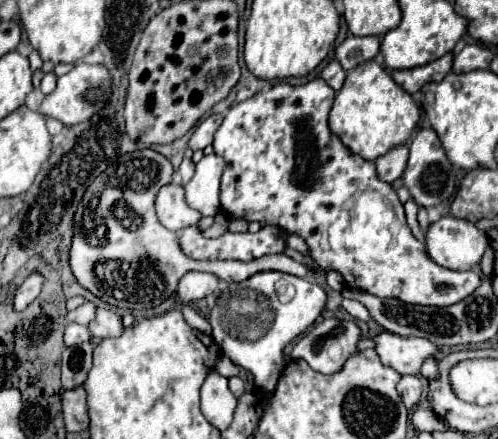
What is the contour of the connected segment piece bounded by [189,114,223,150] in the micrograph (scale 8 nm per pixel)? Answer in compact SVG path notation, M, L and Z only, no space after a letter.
M211 114L209 118L205 118L193 132L191 140L189 140L189 148L191 150L203 150L205 146L209 146L213 142L213 134L217 132L217 128L223 122L223 114Z

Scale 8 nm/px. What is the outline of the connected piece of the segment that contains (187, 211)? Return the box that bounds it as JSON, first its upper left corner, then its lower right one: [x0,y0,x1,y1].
[155,186,201,232]

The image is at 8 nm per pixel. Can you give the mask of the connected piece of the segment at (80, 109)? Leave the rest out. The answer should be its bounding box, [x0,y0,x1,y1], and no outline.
[39,62,111,126]

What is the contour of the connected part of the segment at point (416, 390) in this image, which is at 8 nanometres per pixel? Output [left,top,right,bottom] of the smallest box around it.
[397,376,423,408]

